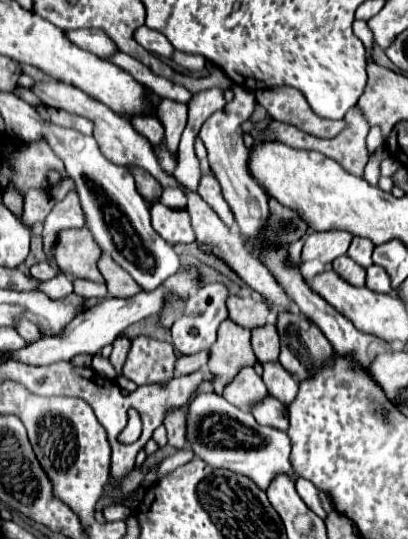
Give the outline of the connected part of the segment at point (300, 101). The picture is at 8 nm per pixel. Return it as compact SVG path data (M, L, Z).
M270 87L255 92L258 104L260 104L272 119L290 123L294 127L300 127L306 133L312 133L316 137L332 137L338 135L342 129L348 127L348 123L342 121L326 121L314 111L310 111L310 105L306 103L304 95L300 95L294 87Z

